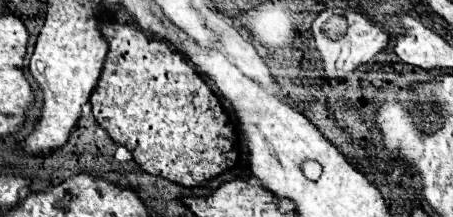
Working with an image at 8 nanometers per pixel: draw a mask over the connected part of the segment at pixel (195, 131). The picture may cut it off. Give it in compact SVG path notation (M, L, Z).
M103 24L101 34L109 42L111 50L107 52L99 84L89 102L97 124L113 138L113 142L123 144L133 154L137 166L149 174L161 174L163 178L183 186L203 184L235 166L239 156L235 128L215 92L187 64L179 50L169 46L165 40L145 36L139 28L129 24Z

